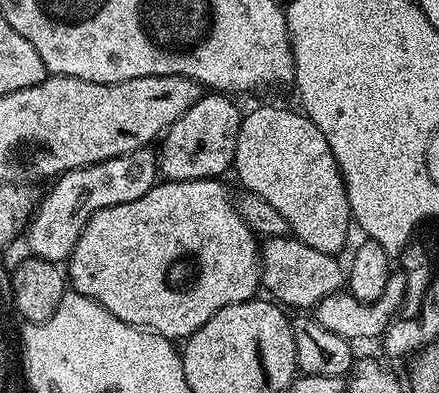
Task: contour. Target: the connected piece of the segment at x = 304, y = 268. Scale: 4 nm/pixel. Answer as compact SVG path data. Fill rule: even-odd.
M281 235L266 239L260 247L262 260L261 286L271 291L269 294L283 308L317 307L324 297L337 295L343 290L346 283L346 271L337 262L335 256L328 253L320 253L320 249L312 249L312 245L304 245L304 241L295 239L290 235Z

